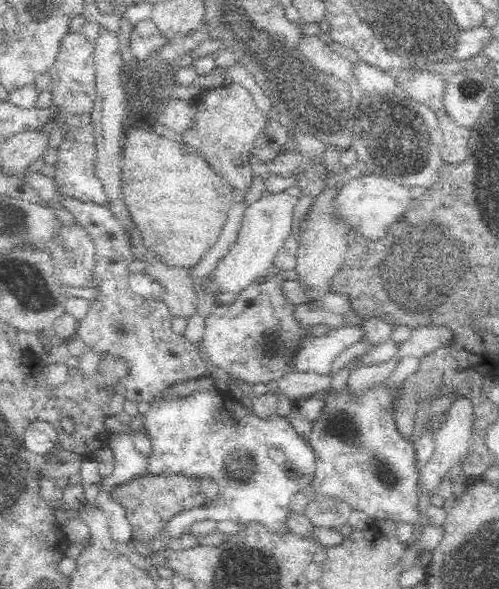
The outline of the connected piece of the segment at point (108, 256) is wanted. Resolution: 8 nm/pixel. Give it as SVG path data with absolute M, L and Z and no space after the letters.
M28 167L23 169L20 176L24 182L32 186L34 192L44 203L52 202L65 208L64 216L69 216L80 222L92 237L95 247L94 266L91 279L96 278L96 296L88 300L86 314L77 321L76 337L80 338L85 348L89 348L101 355L104 352L124 358L130 365L129 377L118 386L117 392L127 400L151 402L162 397L166 389L172 388L184 381L193 381L210 377L210 370L206 365L198 347L190 343L183 334L172 330L170 321L172 311L162 298L144 298L141 294L132 293L127 285L132 258L126 235L118 221L112 217L108 207L95 202L80 200L62 192L55 178L49 178L41 171L30 172Z

